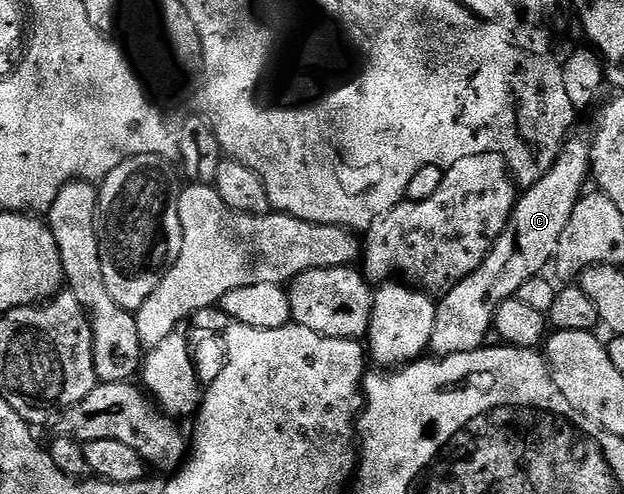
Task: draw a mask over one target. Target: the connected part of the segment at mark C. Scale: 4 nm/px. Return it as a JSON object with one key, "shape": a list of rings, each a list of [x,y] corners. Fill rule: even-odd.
{"shape":[[[571,136],[558,151],[558,158],[555,159],[553,167],[548,170],[535,185],[529,186],[526,193],[517,198],[514,202],[514,210],[510,213],[508,223],[504,231],[496,239],[492,251],[484,259],[484,263],[468,279],[456,283],[452,291],[448,291],[437,302],[436,327],[432,327],[432,339],[430,340],[429,352],[439,358],[451,357],[454,353],[471,353],[474,349],[483,348],[487,344],[486,336],[491,336],[494,316],[498,306],[503,301],[511,300],[528,283],[528,279],[543,276],[547,272],[547,267],[553,262],[557,251],[557,243],[560,235],[564,232],[564,227],[572,216],[573,208],[577,201],[583,196],[587,188],[586,177],[591,176],[590,167],[590,141]]]}

